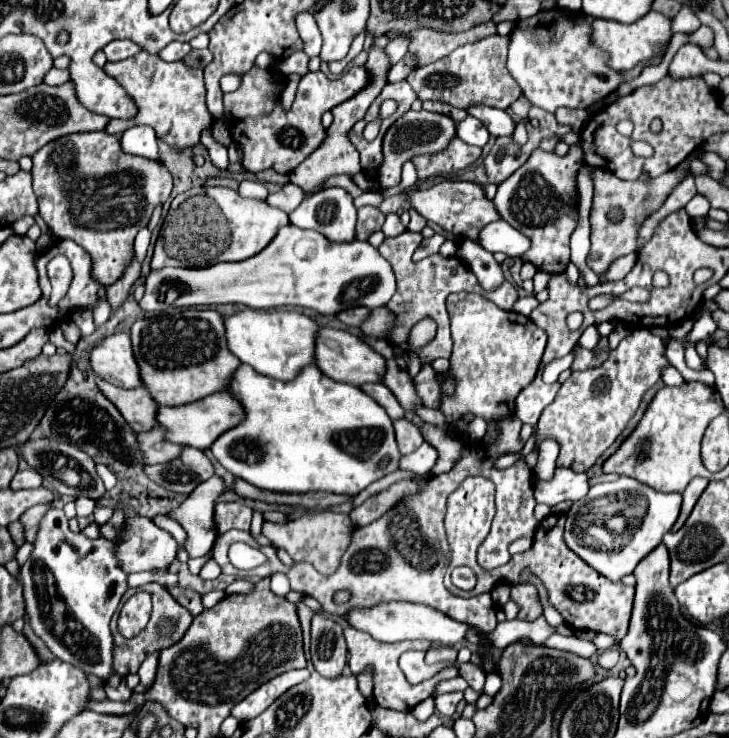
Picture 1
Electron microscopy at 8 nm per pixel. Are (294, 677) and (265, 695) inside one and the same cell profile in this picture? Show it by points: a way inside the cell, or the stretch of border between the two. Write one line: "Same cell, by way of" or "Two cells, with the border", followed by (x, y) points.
Same cell, by way of (266, 697)

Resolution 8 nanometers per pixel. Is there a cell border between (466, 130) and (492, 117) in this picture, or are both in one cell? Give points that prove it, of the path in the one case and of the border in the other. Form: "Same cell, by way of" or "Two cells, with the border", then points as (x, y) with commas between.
Two cells, with the border (468, 115), (472, 115), (474, 118), (477, 118), (477, 121), (482, 122), (482, 124), (486, 126), (488, 132), (491, 135)

